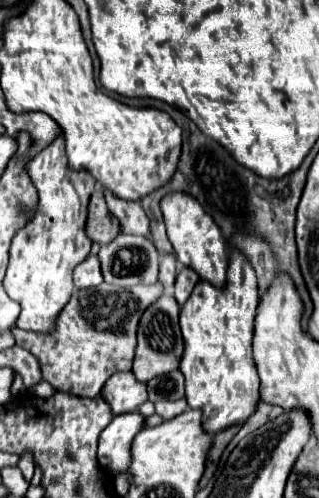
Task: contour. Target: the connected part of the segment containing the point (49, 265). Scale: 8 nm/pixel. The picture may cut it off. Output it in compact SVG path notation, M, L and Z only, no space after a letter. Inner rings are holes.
M63 131L53 143L43 147L27 161L27 173L37 189L39 201L35 215L15 233L9 249L9 267L5 275L5 291L21 303L17 327L47 333L55 325L55 317L73 293L71 273L91 251L91 239L85 233L87 201L95 189L95 179L87 171L71 171L63 151Z

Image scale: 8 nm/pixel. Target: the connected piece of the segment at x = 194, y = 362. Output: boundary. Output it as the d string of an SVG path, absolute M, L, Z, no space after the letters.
M231 247L225 285L215 287L201 279L181 309L185 353L179 369L185 375L185 397L191 409L203 411L203 427L209 433L217 433L233 423L245 423L259 401L259 377L251 353L257 303L255 269L237 247Z

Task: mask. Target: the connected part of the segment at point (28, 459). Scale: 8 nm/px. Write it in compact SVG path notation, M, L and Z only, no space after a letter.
M24 453L21 456L21 459L19 459L19 469L21 469L24 479L30 482L35 470L33 456L31 453Z

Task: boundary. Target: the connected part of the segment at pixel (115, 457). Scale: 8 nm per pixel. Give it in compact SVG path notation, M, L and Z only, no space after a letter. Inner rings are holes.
M141 413L115 415L99 437L99 463L105 471L117 475L131 465L131 443L135 435L145 427Z

